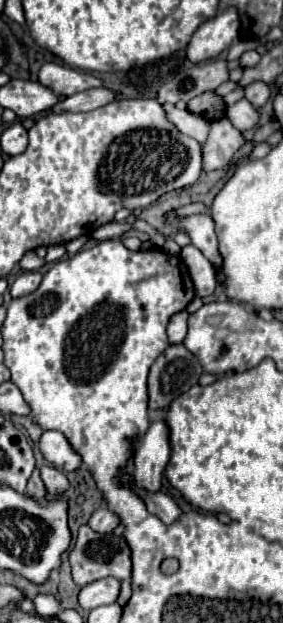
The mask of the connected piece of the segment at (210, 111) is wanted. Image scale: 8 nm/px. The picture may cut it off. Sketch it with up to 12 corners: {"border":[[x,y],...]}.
{"border":[[203,93],[189,101],[189,111],[207,119],[223,117],[221,97]]}

